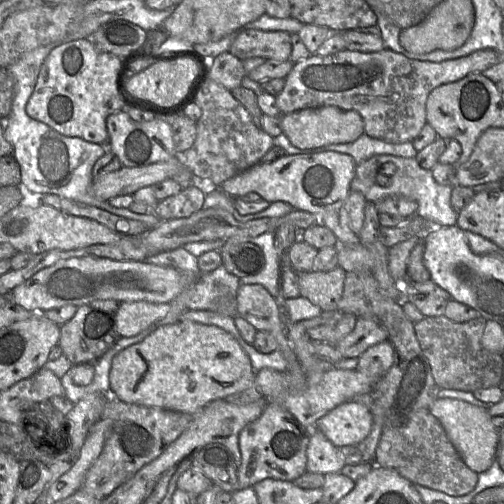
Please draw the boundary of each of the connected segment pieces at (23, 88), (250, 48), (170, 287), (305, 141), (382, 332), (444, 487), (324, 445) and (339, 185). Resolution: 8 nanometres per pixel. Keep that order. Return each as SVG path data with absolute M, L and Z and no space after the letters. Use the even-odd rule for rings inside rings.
M59 43L40 46L25 53L8 67L7 72L15 81L15 95L11 112L4 120L4 136L13 146L13 157L21 169L21 186L28 196L38 197L43 194L55 194L60 197L96 206L112 214L127 219L137 220L153 228L161 220L153 213L138 214L129 208L116 208L106 200L99 200L92 194L92 169L96 161L106 152L106 146L86 141L78 137L68 137L58 133L47 124L31 118L26 112L26 105L37 83L40 68Z
M247 29L238 34L229 52L239 58L262 57L267 60L286 61L292 51L292 34L286 31Z
M87 256L68 258L35 273L11 291L14 301L33 313L43 313L64 305L88 305L98 299L118 302L148 301L170 303L188 287L188 278L170 266L160 266L146 261L112 260Z
M337 106L305 108L281 115L281 128L292 145L300 149L347 143L364 133L364 124L359 113L342 110Z
M357 317L355 328L335 344L344 358L360 357L369 347L388 340L388 332L376 321Z
M429 409L414 411L405 424L396 428L384 426L374 458L376 465L396 471L414 485L420 485L451 496L466 495L478 483L478 473L462 460L449 440L440 421Z
M318 429L311 431L306 455L306 469L313 473L338 473L346 465L340 449Z
M323 151L311 154L285 154L270 162L260 162L253 167L238 173L224 181L220 186L221 191L231 197L240 197L250 192L258 193L262 199L270 203L283 201L290 204L294 209L315 213L321 217L322 222L334 232L337 241L343 245L357 245L361 243L350 228L350 219L346 210L346 199L350 191L350 183L355 175L356 163L346 154L335 151Z

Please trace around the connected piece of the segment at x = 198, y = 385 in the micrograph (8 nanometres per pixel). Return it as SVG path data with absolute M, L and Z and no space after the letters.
M190 320L160 325L141 342L119 351L111 361L110 395L147 407L196 415L218 399L232 399L254 386L256 371L233 335Z

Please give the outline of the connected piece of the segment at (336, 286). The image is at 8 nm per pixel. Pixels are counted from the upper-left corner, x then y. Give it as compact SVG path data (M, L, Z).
M340 266L330 271L299 272L300 296L322 311L335 311L342 298L346 275L347 272Z

